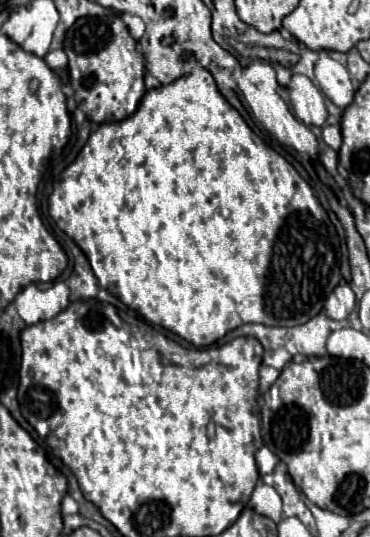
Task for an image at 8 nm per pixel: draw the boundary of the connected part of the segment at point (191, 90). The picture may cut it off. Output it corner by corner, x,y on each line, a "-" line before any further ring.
196,68
194,72
174,80
172,84
148,90
138,110
130,118
100,124
90,134
86,146
80,150
76,160
54,182
48,206
56,226
82,248
92,266
92,272
98,278
98,284
104,290
108,290
128,308
136,310
144,320
178,334
182,340
190,342
196,348
212,346
226,332
248,322
258,322
266,326
298,326
302,322
308,322
322,310
330,290
334,290
334,286
340,282
340,242
326,210
312,194
310,184
302,180
292,164
288,164
278,152
274,152
268,144
264,144
260,136
256,136
248,128
244,118
218,92
212,74
204,68

